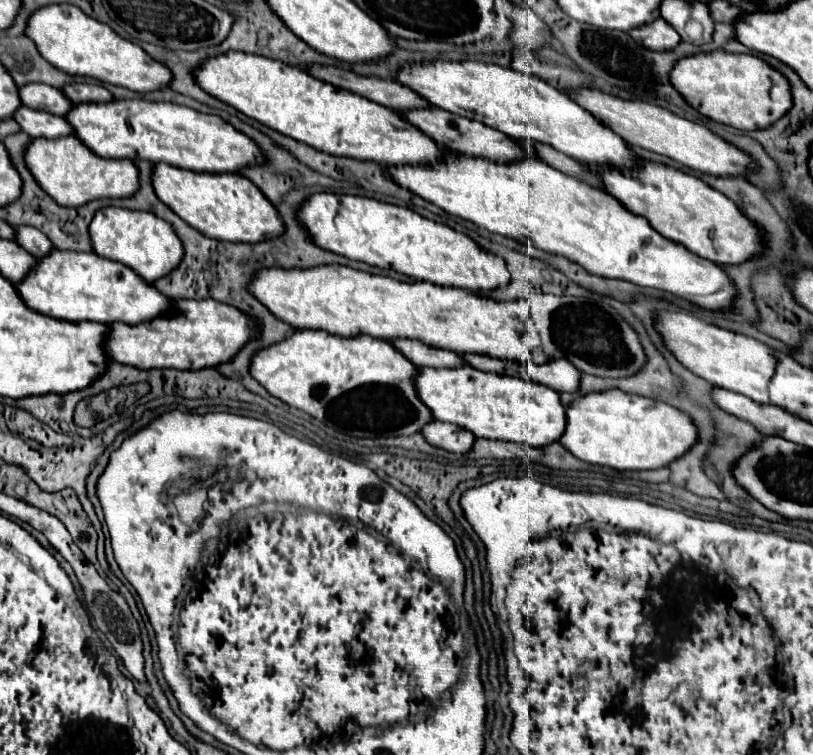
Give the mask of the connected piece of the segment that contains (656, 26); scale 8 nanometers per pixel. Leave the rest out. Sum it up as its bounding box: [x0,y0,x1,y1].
[627,18,681,50]

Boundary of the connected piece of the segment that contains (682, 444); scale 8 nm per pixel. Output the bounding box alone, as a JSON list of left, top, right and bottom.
[561,390,697,470]

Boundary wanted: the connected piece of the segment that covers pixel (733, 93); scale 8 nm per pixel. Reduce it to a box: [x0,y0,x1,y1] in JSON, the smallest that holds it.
[669,50,791,130]

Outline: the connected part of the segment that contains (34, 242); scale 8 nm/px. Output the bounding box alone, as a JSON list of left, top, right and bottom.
[15,226,53,258]

